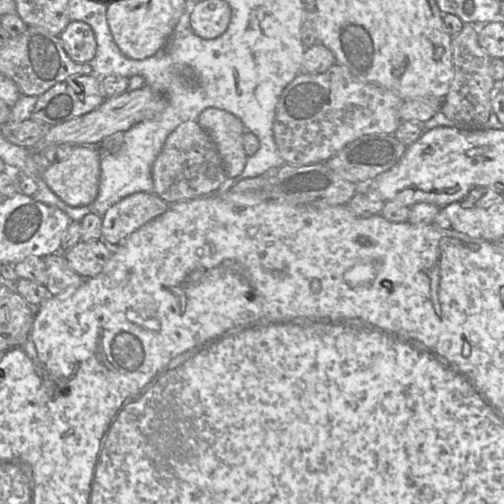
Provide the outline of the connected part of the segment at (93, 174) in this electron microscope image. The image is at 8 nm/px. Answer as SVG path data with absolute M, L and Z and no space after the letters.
M76 145L63 161L51 163L42 173L47 186L67 205L87 206L95 201L101 178L97 145Z

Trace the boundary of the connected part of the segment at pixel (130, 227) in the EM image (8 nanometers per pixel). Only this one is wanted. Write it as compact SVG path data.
M136 192L111 206L102 219L101 239L117 245L135 230L163 214L169 203L153 192Z

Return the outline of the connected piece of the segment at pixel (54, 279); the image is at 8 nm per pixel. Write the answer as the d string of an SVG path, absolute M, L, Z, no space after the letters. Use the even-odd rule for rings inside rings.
M62 252L47 255L43 259L48 273L48 296L69 295L84 282L85 278L69 266Z

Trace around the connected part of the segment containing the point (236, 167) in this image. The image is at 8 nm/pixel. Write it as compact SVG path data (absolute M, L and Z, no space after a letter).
M215 107L203 110L197 121L212 139L227 178L239 176L248 157L243 148L242 139L246 128L242 121L234 114Z

